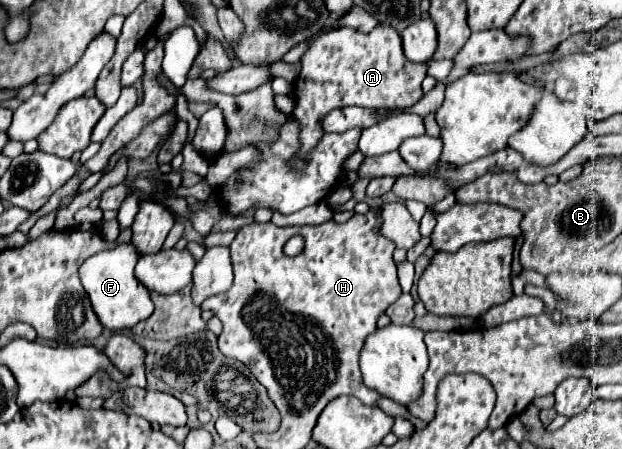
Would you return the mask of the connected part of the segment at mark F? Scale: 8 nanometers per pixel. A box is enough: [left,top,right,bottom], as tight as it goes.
[79,241,153,329]

